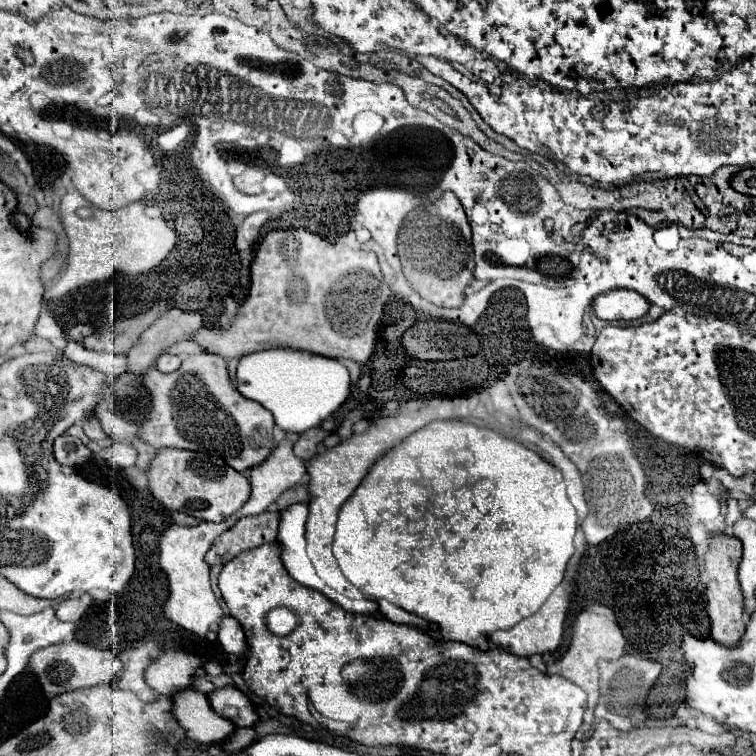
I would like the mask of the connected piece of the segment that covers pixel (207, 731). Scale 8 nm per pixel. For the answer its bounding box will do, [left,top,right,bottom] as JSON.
[174,689,234,743]

